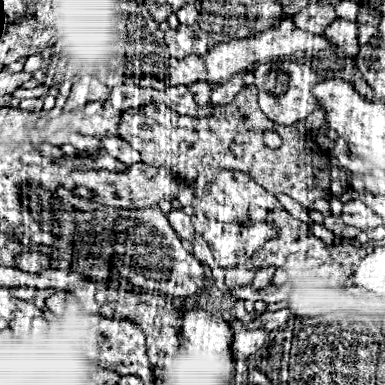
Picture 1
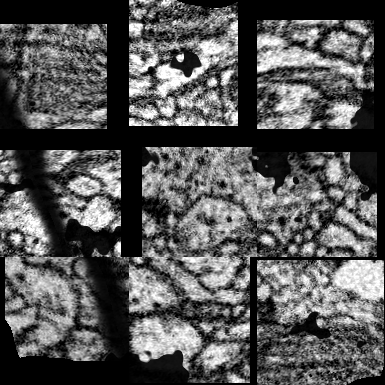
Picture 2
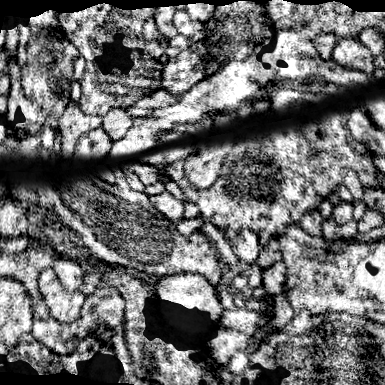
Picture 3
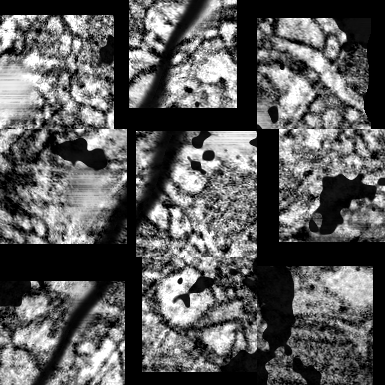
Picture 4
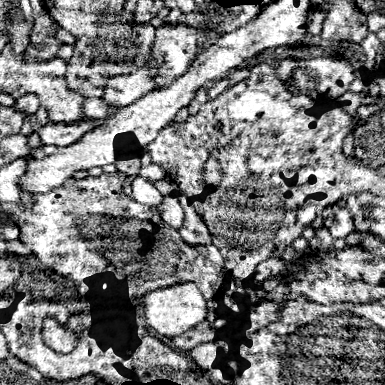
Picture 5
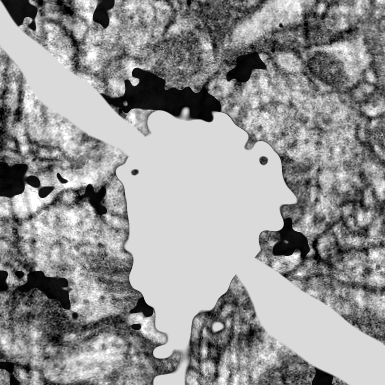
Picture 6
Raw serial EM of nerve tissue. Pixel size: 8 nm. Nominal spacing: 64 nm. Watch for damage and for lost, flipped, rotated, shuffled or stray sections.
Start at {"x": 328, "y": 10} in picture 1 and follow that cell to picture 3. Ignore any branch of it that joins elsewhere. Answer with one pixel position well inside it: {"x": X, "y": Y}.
{"x": 325, "y": 44}

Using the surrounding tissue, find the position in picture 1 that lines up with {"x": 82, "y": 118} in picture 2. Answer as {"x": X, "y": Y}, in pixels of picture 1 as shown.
{"x": 138, "y": 80}

